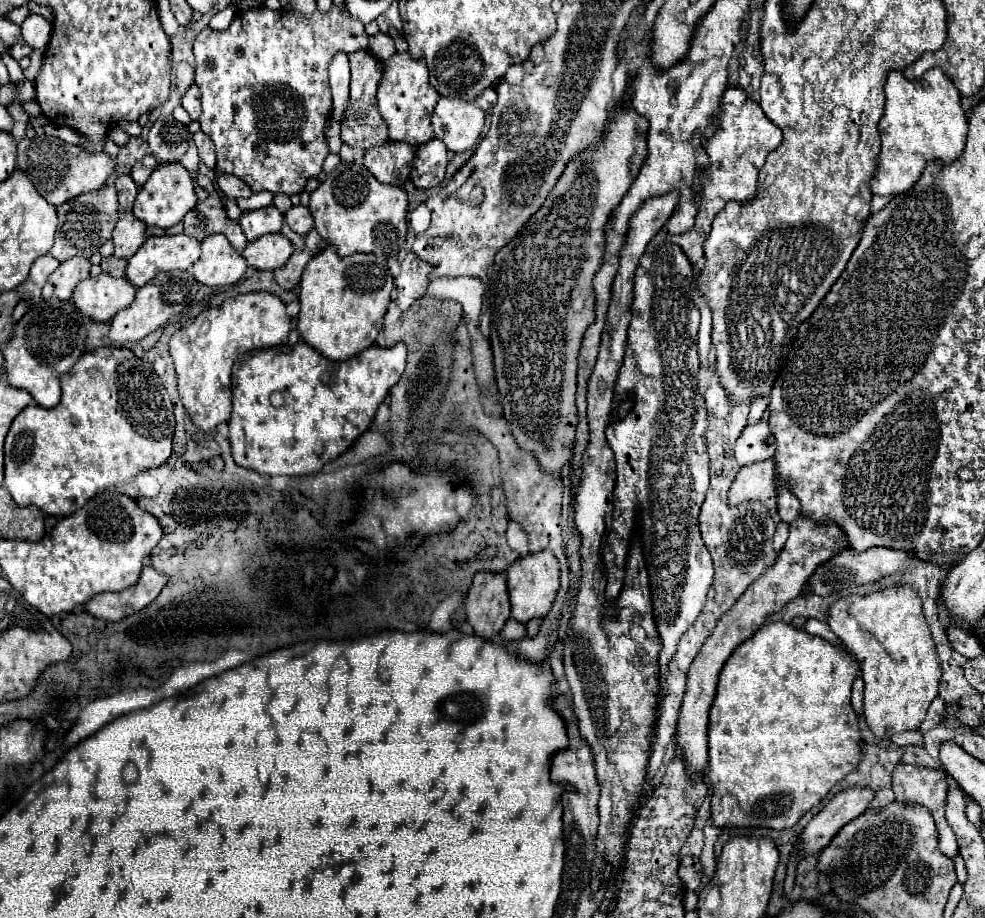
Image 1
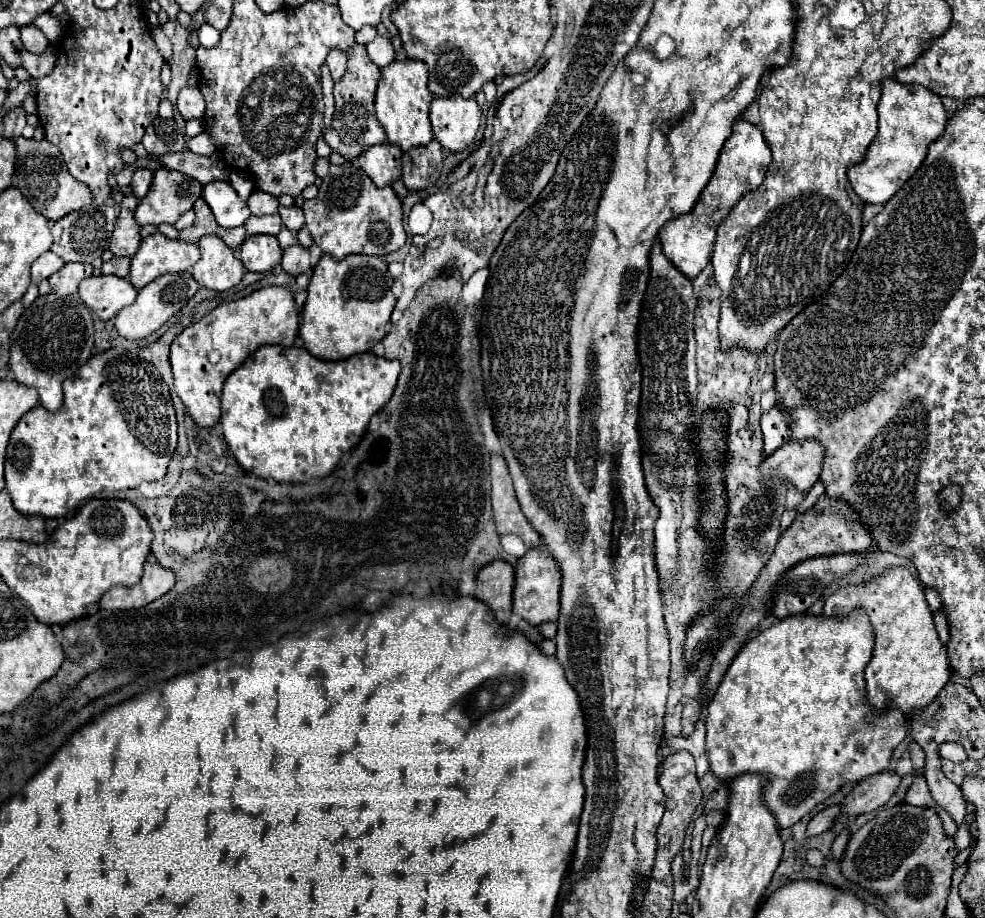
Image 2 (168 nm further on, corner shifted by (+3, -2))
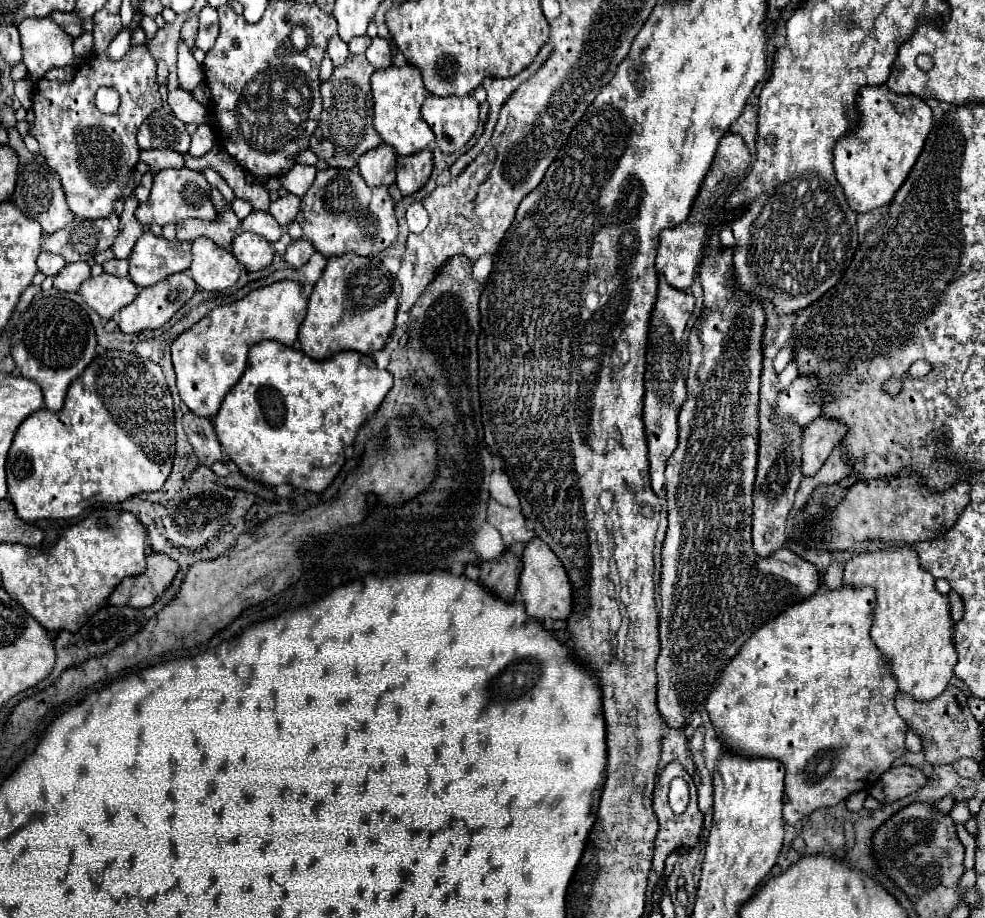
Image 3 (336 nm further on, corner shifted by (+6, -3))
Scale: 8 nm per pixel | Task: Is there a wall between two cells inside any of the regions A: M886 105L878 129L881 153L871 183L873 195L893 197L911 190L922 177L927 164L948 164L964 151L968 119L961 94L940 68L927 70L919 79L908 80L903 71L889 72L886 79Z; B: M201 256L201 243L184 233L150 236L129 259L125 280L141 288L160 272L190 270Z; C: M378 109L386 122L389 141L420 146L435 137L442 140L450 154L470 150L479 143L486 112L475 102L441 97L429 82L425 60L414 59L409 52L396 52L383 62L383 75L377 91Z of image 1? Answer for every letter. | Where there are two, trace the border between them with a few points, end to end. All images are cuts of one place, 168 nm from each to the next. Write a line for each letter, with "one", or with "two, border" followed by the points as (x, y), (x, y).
A: one
B: one
C: two, border (441, 97), (435, 103), (430, 116), (435, 136)

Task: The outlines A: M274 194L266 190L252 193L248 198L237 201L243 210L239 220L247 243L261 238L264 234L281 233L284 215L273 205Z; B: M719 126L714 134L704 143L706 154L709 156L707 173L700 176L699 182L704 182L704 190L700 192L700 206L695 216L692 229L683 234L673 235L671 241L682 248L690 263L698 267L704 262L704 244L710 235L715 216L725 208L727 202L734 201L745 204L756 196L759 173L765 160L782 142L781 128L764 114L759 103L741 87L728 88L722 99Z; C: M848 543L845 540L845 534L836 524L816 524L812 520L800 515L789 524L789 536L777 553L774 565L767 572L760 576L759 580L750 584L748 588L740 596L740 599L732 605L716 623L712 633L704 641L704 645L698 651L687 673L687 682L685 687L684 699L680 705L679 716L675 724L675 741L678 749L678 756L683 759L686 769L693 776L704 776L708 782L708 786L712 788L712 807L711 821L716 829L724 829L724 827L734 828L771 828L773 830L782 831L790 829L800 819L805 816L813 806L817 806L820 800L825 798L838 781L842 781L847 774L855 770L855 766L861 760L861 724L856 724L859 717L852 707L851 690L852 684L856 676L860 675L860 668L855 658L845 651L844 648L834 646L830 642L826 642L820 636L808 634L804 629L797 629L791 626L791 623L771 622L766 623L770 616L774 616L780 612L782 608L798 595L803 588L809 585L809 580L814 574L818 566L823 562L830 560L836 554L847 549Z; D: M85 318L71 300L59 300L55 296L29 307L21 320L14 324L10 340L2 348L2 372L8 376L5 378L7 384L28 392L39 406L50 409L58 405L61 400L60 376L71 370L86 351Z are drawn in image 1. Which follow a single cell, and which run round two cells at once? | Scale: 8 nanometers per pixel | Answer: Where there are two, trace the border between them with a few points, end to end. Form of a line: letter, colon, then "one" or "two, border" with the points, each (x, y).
A: two, border (272, 205), (266, 204), (262, 207), (247, 208), (243, 211)
B: one
C: two, border (765, 622), (728, 656), (718, 674), (708, 712), (708, 761), (705, 774)
D: one

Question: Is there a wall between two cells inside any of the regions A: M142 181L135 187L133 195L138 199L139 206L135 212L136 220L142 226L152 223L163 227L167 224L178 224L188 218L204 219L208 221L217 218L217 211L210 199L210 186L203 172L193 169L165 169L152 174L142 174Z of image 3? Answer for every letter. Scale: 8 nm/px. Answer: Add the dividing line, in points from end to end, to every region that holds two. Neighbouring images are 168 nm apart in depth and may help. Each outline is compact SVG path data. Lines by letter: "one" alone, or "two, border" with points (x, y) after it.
A: two, border (153, 174), (147, 199), (139, 204)

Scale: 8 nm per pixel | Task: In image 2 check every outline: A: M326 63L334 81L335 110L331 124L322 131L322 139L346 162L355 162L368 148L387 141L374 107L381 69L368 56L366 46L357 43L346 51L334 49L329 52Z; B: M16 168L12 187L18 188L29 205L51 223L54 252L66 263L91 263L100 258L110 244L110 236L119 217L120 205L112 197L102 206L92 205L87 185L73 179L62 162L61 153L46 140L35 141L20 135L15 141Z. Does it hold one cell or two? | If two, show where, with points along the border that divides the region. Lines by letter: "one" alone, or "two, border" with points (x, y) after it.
A: two, border (346, 50), (347, 61), (344, 72), (334, 82)
B: two, border (91, 205), (76, 209), (56, 219), (51, 224)

